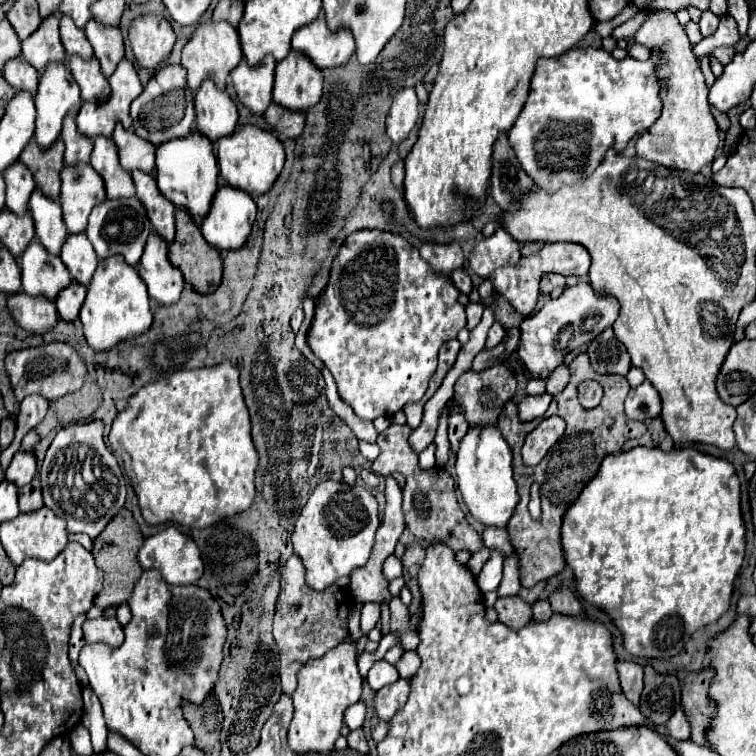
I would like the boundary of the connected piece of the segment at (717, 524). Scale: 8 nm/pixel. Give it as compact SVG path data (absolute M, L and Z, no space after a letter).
M636 446L632 450L626 450L622 454L610 454L604 458L600 466L600 474L592 482L588 482L588 490L580 494L580 502L568 510L564 516L564 526L562 526L562 546L564 546L564 558L568 566L574 570L576 582L578 582L578 592L582 598L604 612L614 620L614 624L622 630L624 634L624 648L638 658L670 658L676 656L684 642L700 628L714 624L730 606L732 590L734 590L734 578L740 572L744 552L746 552L746 526L742 518L742 508L740 508L740 480L736 474L736 468L732 462L714 458L708 454L702 454L694 448L674 448L670 452L664 452L660 448L644 448Z

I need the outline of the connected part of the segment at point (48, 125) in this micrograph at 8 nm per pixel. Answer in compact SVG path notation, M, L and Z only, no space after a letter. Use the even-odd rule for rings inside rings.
M48 66L48 70L40 76L38 94L36 94L34 102L36 102L36 132L34 132L34 140L42 150L48 150L58 140L64 118L70 112L76 114L80 110L80 106L82 106L80 88L76 86L68 66Z

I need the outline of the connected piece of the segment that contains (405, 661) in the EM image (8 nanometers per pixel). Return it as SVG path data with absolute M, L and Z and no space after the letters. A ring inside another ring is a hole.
M404 652L402 660L396 664L396 668L402 678L412 678L416 674L416 670L420 668L420 664L422 664L422 660L420 660L418 652Z

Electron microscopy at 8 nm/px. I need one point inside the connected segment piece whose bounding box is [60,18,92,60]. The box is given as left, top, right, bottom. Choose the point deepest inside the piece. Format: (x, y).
(74, 42)

